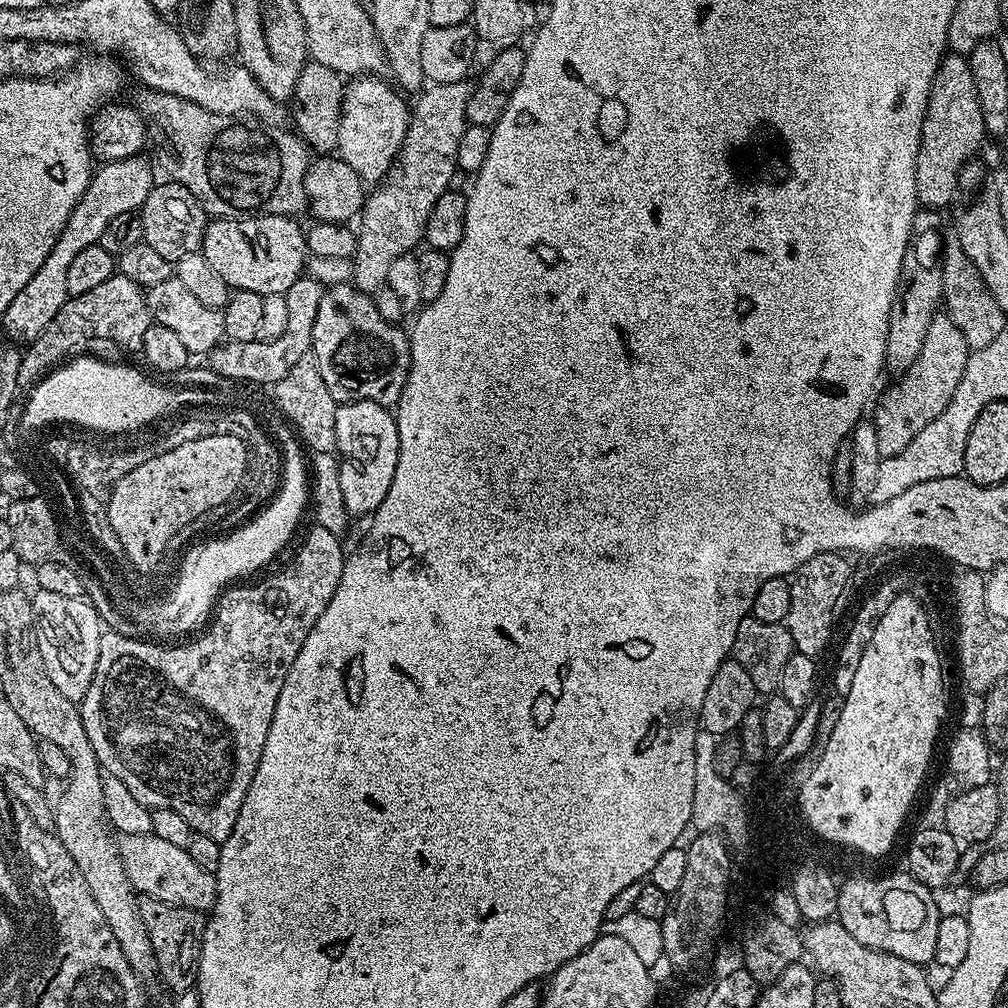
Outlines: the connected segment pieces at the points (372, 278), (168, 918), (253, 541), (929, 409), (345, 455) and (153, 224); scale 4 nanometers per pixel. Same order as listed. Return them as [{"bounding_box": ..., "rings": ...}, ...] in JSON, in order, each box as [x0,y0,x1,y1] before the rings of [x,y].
[{"bounding_box":[352,79,472,294],"rings":[[[467,79],[458,82],[446,82],[445,84],[429,83],[419,93],[420,101],[410,108],[410,119],[406,138],[400,147],[400,154],[392,165],[392,171],[384,177],[382,183],[367,193],[364,208],[358,217],[358,231],[356,232],[356,254],[352,260],[352,280],[357,288],[369,294],[374,294],[380,288],[385,287],[390,274],[390,266],[394,258],[409,255],[412,248],[424,239],[426,230],[426,218],[430,218],[430,210],[438,198],[448,191],[447,182],[456,170],[458,158],[458,142],[462,139],[462,130],[468,124],[466,114],[466,102],[472,93],[472,84]]]},{"bounding_box":[139,896,205,994],"rings":[[[140,896],[139,901],[142,922],[146,922],[146,934],[150,934],[150,946],[154,946],[159,979],[164,979],[165,986],[172,991],[172,994],[193,991],[200,973],[200,947],[204,941],[205,913],[190,910],[186,906],[167,904],[161,900],[155,900],[153,896]]]},{"bounding_box":[175,426,310,600],"rings":[[[288,426],[281,427],[274,436],[283,459],[283,471],[287,475],[287,483],[284,483],[284,492],[280,494],[279,500],[268,512],[262,515],[252,527],[241,531],[236,529],[227,534],[221,535],[221,540],[212,540],[209,544],[204,544],[201,548],[192,548],[184,556],[184,565],[180,568],[180,576],[175,584],[180,587],[180,600],[188,600],[192,592],[200,592],[204,584],[218,584],[220,580],[225,580],[228,585],[239,576],[248,576],[251,572],[259,570],[263,564],[268,564],[280,552],[280,547],[292,536],[292,531],[296,528],[296,523],[300,520],[300,515],[310,504],[310,468],[306,463],[306,452],[302,447],[295,431],[288,436],[293,429]]]},{"bounding_box":[874,314,969,457],"rings":[[[937,314],[932,317],[930,330],[926,330],[926,342],[922,342],[922,354],[914,358],[914,366],[910,366],[910,370],[903,372],[897,379],[900,380],[897,384],[892,384],[885,390],[884,397],[876,404],[874,423],[878,430],[878,450],[881,457],[902,454],[902,450],[906,450],[906,446],[914,442],[916,435],[930,422],[934,422],[934,418],[938,418],[942,410],[946,410],[950,398],[954,398],[954,390],[958,390],[962,370],[966,370],[969,351],[966,338],[962,338],[962,330],[958,330],[958,326],[947,314]]]},{"bounding_box":[336,400,398,517],"rings":[[[369,400],[341,404],[336,409],[336,452],[340,461],[342,498],[353,517],[375,512],[386,498],[398,466],[398,430],[395,415],[385,405]]]},{"bounding_box":[139,182,210,262],"rings":[[[171,182],[157,183],[139,208],[142,222],[143,243],[150,245],[162,258],[173,262],[186,258],[204,247],[204,231],[208,229],[210,217],[204,207],[186,190],[186,186]]]}]

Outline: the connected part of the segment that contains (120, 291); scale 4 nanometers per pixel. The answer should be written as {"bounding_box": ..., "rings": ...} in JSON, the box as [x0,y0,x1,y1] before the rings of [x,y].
{"bounding_box":[18,274,153,386],"rings":[[[119,274],[106,278],[106,282],[101,282],[87,294],[70,296],[41,336],[23,349],[18,382],[21,386],[35,385],[69,358],[99,353],[96,351],[107,344],[124,352],[139,353],[144,346],[146,330],[153,322],[145,289]]]}

